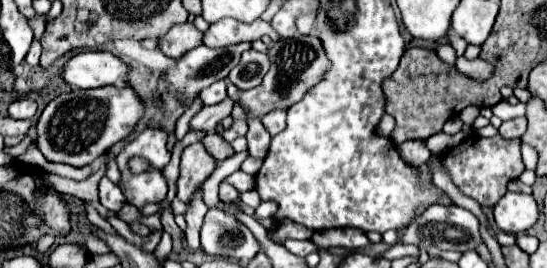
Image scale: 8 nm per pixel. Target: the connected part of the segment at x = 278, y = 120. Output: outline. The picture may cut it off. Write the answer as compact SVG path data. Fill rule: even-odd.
M275 109L275 111L269 111L261 121L271 135L277 135L285 129L285 119L287 119L287 111L285 109Z

